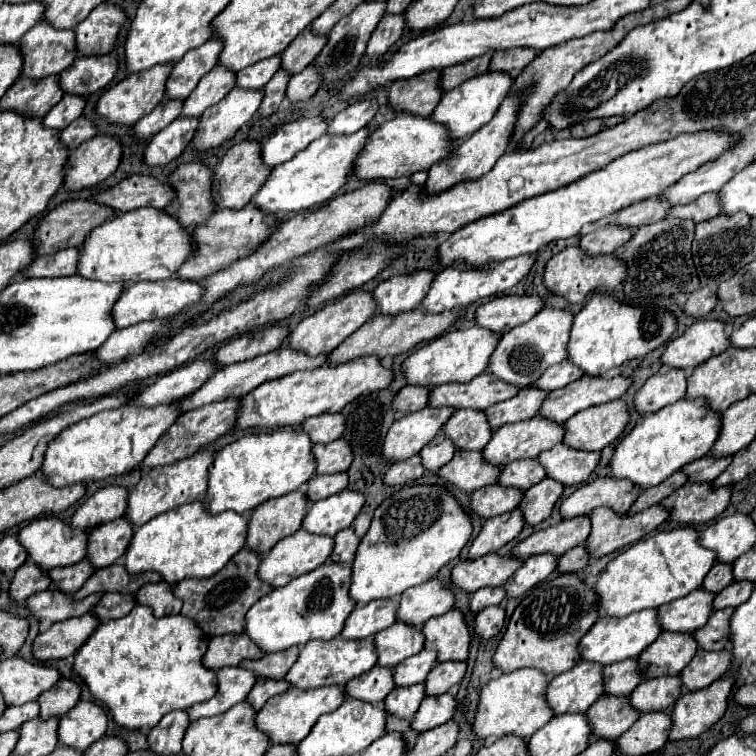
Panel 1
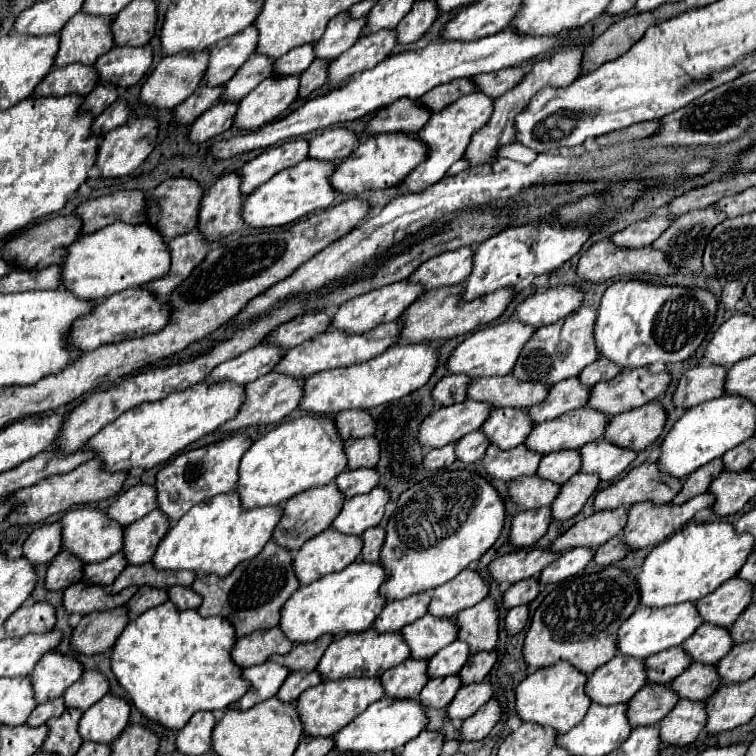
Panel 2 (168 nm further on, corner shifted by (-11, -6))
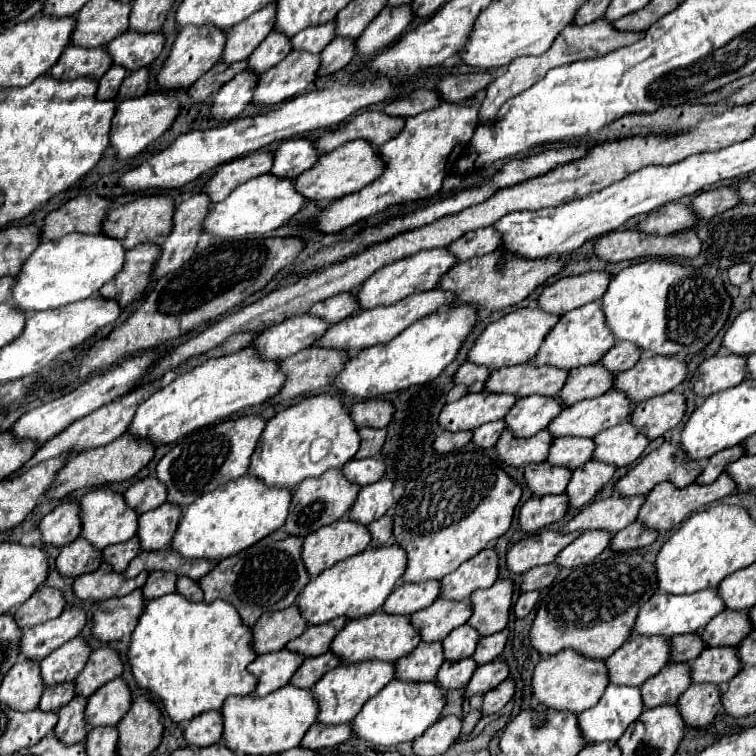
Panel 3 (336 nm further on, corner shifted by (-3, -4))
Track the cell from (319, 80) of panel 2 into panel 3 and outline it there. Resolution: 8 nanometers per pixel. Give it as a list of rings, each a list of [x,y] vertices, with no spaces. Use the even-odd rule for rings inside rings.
[[[334,38],[320,54],[320,68],[316,76],[330,76],[336,70],[344,68],[350,60],[354,58],[354,40],[346,40],[346,38]]]

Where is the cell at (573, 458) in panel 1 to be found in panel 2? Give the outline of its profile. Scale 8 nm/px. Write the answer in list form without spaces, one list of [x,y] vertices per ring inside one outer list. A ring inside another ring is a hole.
[[[604,438],[582,446],[580,454],[582,454],[582,472],[598,474],[604,482],[620,476],[636,460],[634,450],[614,446]]]

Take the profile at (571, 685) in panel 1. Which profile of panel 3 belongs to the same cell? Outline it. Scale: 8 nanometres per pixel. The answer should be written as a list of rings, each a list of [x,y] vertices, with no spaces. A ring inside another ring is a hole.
[[[628,638],[604,660],[610,684],[640,688],[668,662],[668,642],[670,638]]]

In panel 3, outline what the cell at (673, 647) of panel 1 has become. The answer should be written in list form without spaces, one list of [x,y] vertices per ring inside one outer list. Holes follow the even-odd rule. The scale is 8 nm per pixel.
[[[722,610],[704,630],[700,630],[700,638],[706,646],[738,646],[740,640],[752,630],[748,626],[748,618],[744,618],[744,612],[734,610]]]

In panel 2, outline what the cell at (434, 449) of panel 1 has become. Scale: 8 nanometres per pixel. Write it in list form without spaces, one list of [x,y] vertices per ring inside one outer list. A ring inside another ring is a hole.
[[[476,430],[456,442],[456,456],[458,460],[464,462],[464,466],[470,466],[484,458],[484,452],[488,446],[490,446],[490,440],[484,436],[484,432]]]

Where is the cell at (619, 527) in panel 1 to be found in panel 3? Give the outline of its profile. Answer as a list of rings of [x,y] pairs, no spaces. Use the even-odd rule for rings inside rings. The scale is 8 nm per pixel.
[[[722,474],[716,482],[712,482],[712,484],[708,484],[708,486],[690,484],[690,486],[686,486],[686,488],[682,488],[682,490],[680,490],[680,488],[674,488],[670,482],[662,482],[662,484],[656,484],[656,486],[650,490],[650,494],[646,496],[644,504],[642,504],[640,510],[638,510],[636,522],[642,524],[642,526],[646,526],[646,528],[652,528],[652,530],[656,530],[656,532],[668,532],[668,530],[680,526],[688,514],[692,514],[692,512],[700,510],[702,506],[712,504],[712,502],[716,502],[716,500],[728,496],[728,494],[732,494],[734,490],[736,490],[736,486],[734,486],[734,482],[732,482],[726,474]]]

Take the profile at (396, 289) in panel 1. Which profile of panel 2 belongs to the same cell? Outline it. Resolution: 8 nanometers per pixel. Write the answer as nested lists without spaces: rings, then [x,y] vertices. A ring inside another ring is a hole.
[[[464,246],[452,252],[442,252],[426,260],[408,280],[424,286],[424,292],[442,286],[454,286],[464,282],[464,276],[472,272],[472,248]]]

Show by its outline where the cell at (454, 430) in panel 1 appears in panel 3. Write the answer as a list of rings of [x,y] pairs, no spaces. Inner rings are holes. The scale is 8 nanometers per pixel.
[[[524,396],[502,418],[506,430],[512,430],[514,438],[530,438],[544,430],[548,422],[560,412],[560,404],[550,396]]]

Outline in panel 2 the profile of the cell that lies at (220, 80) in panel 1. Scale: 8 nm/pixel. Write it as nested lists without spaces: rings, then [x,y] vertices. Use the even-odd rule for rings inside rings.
[[[252,54],[246,60],[246,64],[236,72],[236,76],[224,84],[226,90],[224,90],[222,100],[240,102],[244,96],[248,96],[262,80],[272,76],[272,62],[276,60],[268,60],[268,56]]]

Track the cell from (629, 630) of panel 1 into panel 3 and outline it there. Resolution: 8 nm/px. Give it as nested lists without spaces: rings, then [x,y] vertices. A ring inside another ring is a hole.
[[[700,590],[696,594],[684,594],[684,596],[654,592],[652,598],[638,610],[632,634],[636,634],[636,636],[666,636],[666,638],[672,638],[676,634],[692,634],[692,632],[702,630],[722,610],[724,610],[724,604],[718,598],[716,590]]]

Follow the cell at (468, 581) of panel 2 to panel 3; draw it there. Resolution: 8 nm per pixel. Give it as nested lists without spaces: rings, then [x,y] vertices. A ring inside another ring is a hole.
[[[486,548],[440,580],[440,598],[460,602],[468,598],[474,590],[492,586],[496,578],[498,578],[498,556],[494,548]]]

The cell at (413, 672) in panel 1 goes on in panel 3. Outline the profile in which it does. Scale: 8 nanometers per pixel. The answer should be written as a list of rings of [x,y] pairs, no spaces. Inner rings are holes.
[[[464,624],[458,626],[456,630],[452,630],[444,640],[442,640],[442,648],[444,648],[444,658],[448,662],[456,662],[462,658],[470,658],[476,650],[476,642],[480,636],[476,636],[476,632]]]

